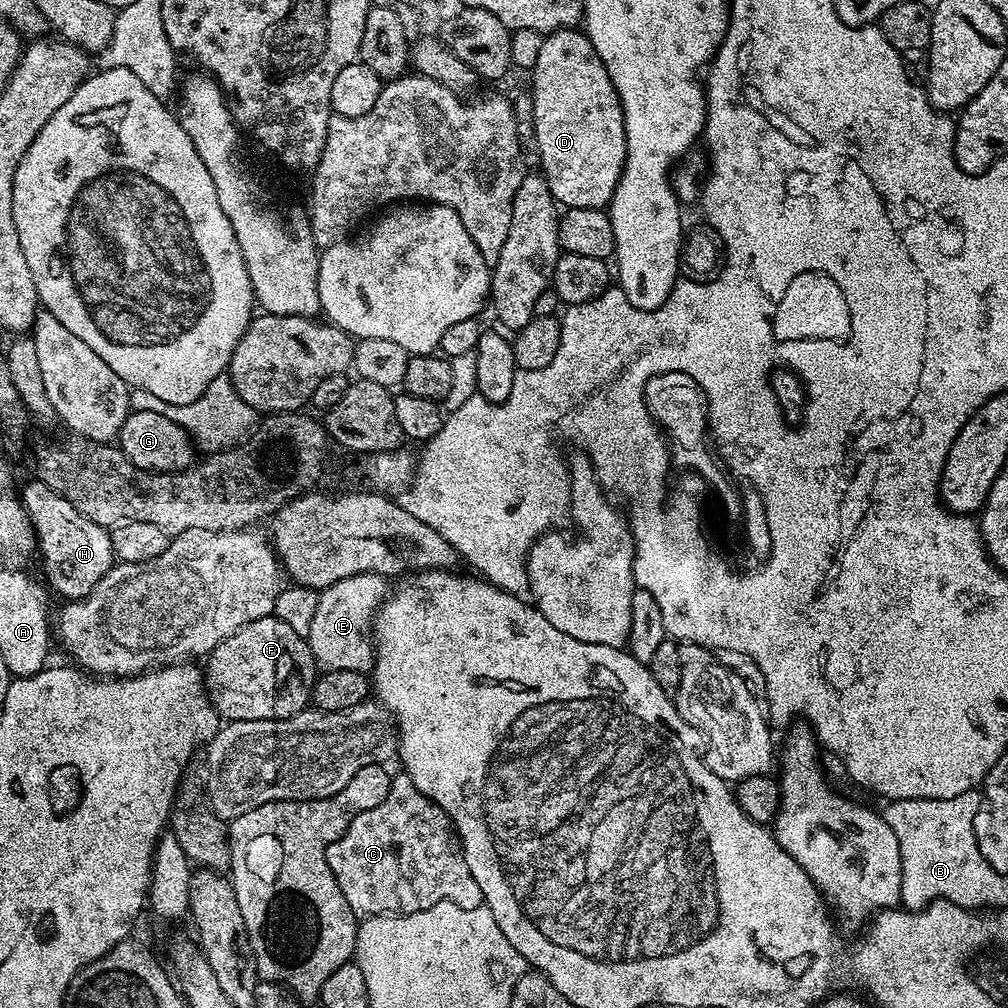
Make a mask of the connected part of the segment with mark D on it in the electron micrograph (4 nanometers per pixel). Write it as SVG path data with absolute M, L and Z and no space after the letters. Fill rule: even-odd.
M560 28L557 32L550 32L544 36L542 42L542 50L538 53L538 60L534 62L534 66L530 69L532 76L532 85L530 91L533 98L534 108L534 130L537 131L539 167L542 169L543 176L548 180L548 185L552 191L552 197L556 200L557 205L564 208L603 208L607 209L608 204L612 201L612 194L616 189L616 183L622 170L624 169L624 158L626 156L626 132L624 130L624 115L620 106L614 86L610 82L610 76L606 70L604 63L598 58L598 54L594 50L594 46L584 35L583 31L576 28Z

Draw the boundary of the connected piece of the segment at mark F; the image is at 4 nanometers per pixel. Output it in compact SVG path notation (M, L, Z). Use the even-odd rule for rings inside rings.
M275 614L267 616L266 618L258 618L249 624L244 624L242 630L230 634L230 638L226 638L226 642L214 646L214 650L208 653L206 657L206 663L208 663L208 668L206 667L208 696L212 700L213 706L216 707L217 714L228 722L234 720L281 720L282 718L290 718L294 714L305 711L305 709L309 707L312 699L312 688L316 685L316 677L318 675L318 665L314 654L310 650L307 639L299 636L290 626L286 626L286 622L279 620Z

